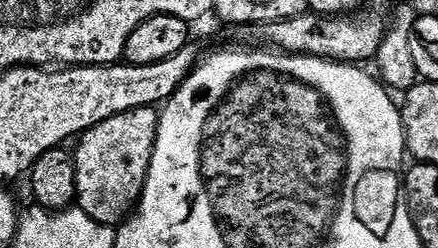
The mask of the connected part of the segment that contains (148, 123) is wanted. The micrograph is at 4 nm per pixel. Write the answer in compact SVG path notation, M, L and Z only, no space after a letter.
M145 106L144 108L136 108L132 112L120 112L120 116L112 116L103 122L97 122L91 130L86 130L77 139L78 147L73 147L72 153L74 155L74 167L76 168L76 206L77 209L83 210L88 216L92 216L92 220L96 220L105 226L117 227L119 224L126 221L131 214L134 213L138 201L142 199L144 192L144 184L148 180L148 168L152 164L152 152L156 144L156 136L158 135L158 116L159 111L152 106Z

